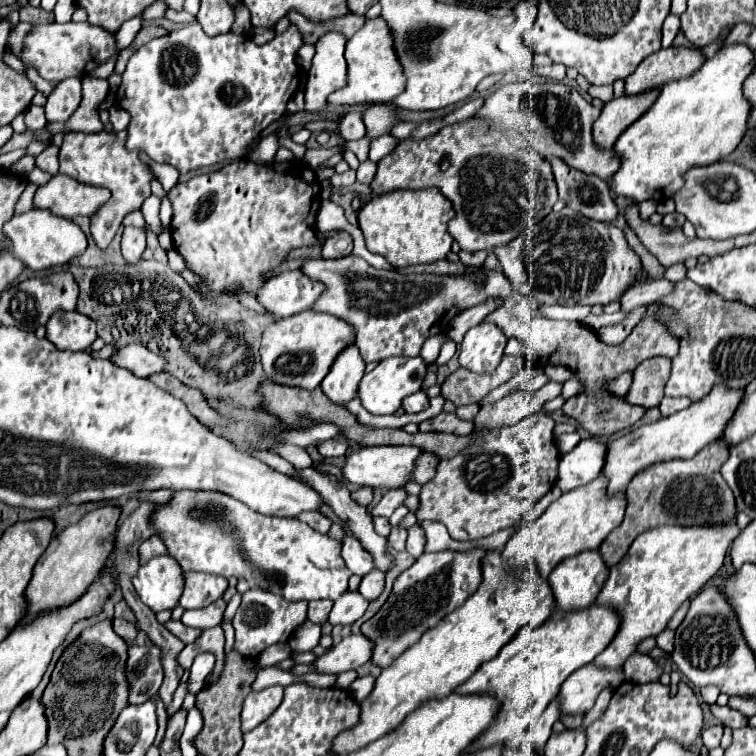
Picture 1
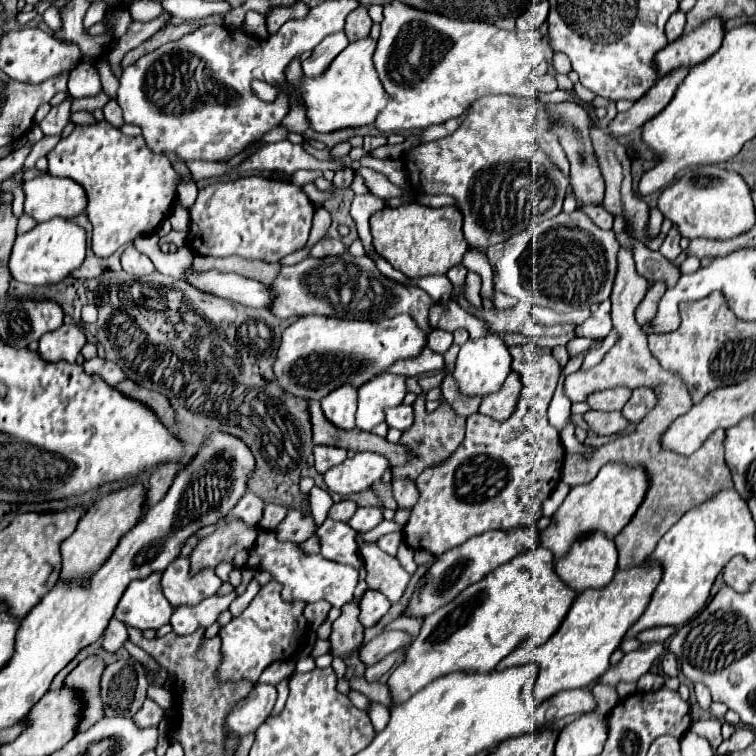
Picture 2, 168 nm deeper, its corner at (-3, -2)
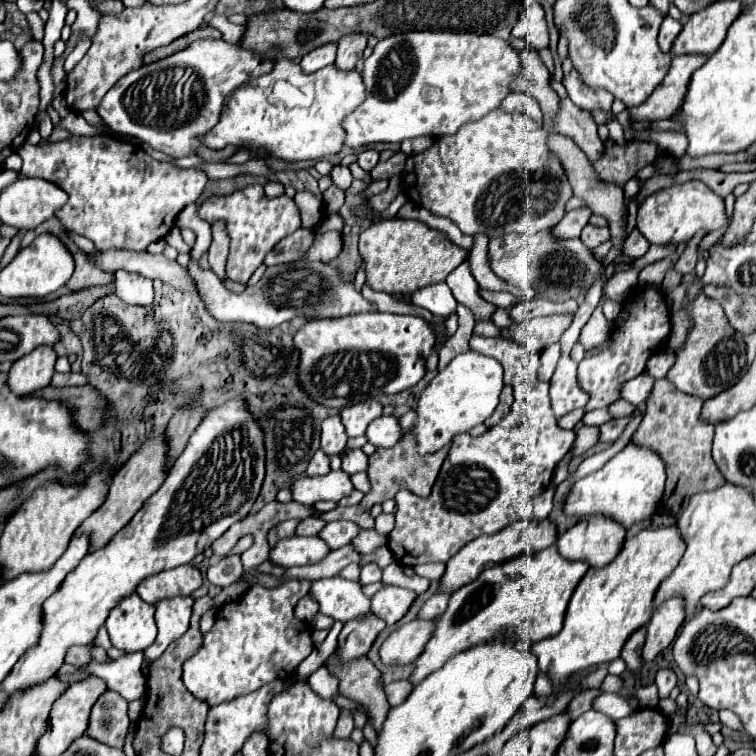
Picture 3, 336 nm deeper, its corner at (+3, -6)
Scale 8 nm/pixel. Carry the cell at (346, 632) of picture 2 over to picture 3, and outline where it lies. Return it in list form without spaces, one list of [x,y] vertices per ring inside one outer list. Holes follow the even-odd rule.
[[[333,652],[325,666],[339,680],[339,692],[365,706],[373,716],[373,728],[381,728],[391,706],[387,704],[383,686],[377,684],[381,672],[375,668],[375,664],[367,656],[349,660],[345,664],[339,662],[339,656]]]

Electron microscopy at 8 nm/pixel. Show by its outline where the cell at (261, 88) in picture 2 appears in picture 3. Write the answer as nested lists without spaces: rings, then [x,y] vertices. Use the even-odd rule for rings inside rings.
[[[289,58],[277,60],[275,68],[239,86],[225,102],[221,120],[203,136],[209,148],[237,144],[243,148],[265,148],[271,156],[283,160],[319,160],[337,154],[345,144],[343,120],[365,100],[365,84],[361,72],[339,70],[329,64],[313,74],[305,74],[299,64]]]

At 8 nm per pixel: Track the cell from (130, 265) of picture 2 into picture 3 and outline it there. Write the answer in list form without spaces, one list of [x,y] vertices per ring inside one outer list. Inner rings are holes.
[[[117,270],[115,274],[115,294],[127,304],[151,304],[153,282],[141,274]]]

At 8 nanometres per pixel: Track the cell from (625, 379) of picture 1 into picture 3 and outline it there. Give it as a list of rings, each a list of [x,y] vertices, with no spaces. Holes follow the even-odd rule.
[[[619,398],[619,400],[615,400],[613,404],[609,404],[607,410],[609,410],[609,414],[611,414],[613,418],[621,418],[621,416],[629,416],[629,414],[633,414],[635,406],[629,404],[627,400],[621,400],[621,398]]]

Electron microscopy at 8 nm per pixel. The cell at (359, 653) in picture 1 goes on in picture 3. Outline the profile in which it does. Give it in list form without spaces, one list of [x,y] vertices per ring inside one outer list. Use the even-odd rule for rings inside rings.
[[[413,620],[393,630],[381,644],[381,660],[385,664],[411,664],[425,648],[435,620]]]

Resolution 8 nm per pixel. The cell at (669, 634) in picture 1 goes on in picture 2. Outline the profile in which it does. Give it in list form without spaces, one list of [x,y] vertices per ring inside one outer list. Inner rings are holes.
[[[665,654],[663,656],[661,668],[663,668],[663,674],[665,676],[677,676],[679,674],[679,666],[677,666],[677,660],[675,660],[673,654]]]

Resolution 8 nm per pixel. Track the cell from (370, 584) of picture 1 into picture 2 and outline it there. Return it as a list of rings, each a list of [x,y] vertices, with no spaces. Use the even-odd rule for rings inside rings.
[[[367,590],[367,594],[363,596],[363,600],[359,604],[359,610],[361,610],[359,622],[363,624],[363,628],[369,628],[369,626],[377,624],[389,608],[391,608],[391,604],[387,602],[387,598],[381,592]]]

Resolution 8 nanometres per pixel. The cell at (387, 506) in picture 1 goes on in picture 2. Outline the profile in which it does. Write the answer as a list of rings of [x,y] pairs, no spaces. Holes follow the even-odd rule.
[[[367,506],[367,508],[357,508],[357,512],[351,516],[351,520],[347,522],[355,532],[369,532],[371,528],[375,528],[379,522],[383,520],[379,508],[375,506]]]

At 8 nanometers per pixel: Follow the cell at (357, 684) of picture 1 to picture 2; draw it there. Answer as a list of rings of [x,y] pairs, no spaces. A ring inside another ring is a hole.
[[[371,704],[369,718],[371,718],[371,724],[375,728],[375,734],[379,734],[389,722],[389,710],[385,706],[381,706],[381,704]]]

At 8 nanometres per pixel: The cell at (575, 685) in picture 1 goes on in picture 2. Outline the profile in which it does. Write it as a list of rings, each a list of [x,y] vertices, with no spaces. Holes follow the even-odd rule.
[[[653,642],[653,644],[641,644],[635,652],[629,652],[623,656],[623,660],[609,668],[601,678],[599,682],[605,682],[605,684],[617,684],[617,682],[637,682],[643,674],[649,672],[651,664],[663,656],[665,652],[665,644],[663,642]]]

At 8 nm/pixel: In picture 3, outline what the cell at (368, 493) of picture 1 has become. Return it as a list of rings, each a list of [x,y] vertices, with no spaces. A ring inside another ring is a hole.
[[[305,518],[305,520],[301,520],[301,524],[297,526],[297,536],[317,536],[321,530],[323,530],[323,526],[325,526],[327,522],[325,520],[321,520],[321,518]]]

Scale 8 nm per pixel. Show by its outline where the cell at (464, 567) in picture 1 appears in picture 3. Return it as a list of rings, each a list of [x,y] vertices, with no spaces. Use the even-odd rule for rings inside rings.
[[[545,518],[545,520],[521,520],[517,524],[511,524],[509,528],[503,528],[497,534],[479,536],[473,542],[465,544],[455,556],[449,558],[447,568],[445,568],[445,572],[443,572],[443,576],[439,580],[437,592],[449,592],[451,594],[451,592],[459,590],[461,586],[471,584],[485,568],[507,562],[507,560],[517,558],[521,554],[537,554],[543,548],[555,544],[555,540],[557,540],[557,530],[555,530],[555,524],[549,518]]]

